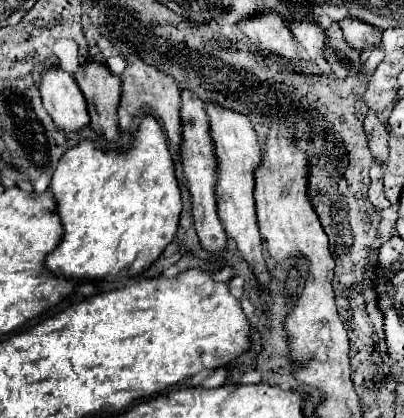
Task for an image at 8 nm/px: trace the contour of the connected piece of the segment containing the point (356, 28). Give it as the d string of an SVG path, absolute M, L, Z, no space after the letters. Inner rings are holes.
M344 18L338 22L342 32L344 32L344 38L348 42L350 48L358 50L358 52L364 52L368 48L374 48L380 44L382 40L382 30L372 26L372 24L366 24L358 18Z

